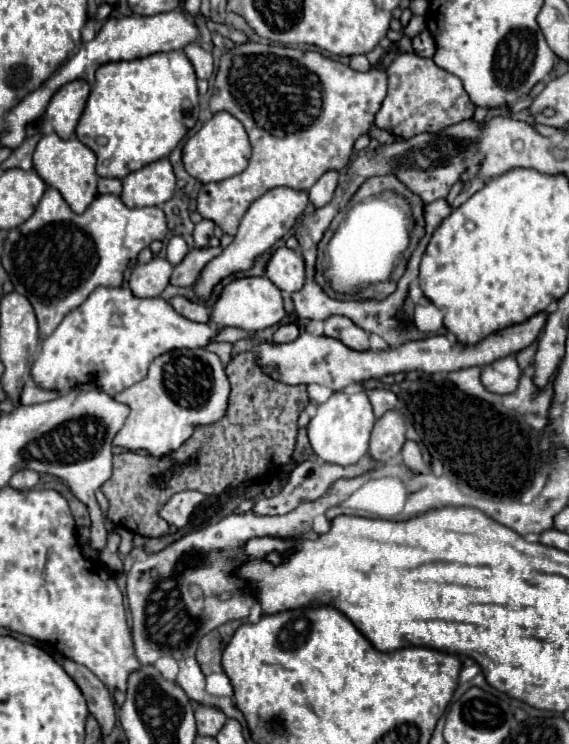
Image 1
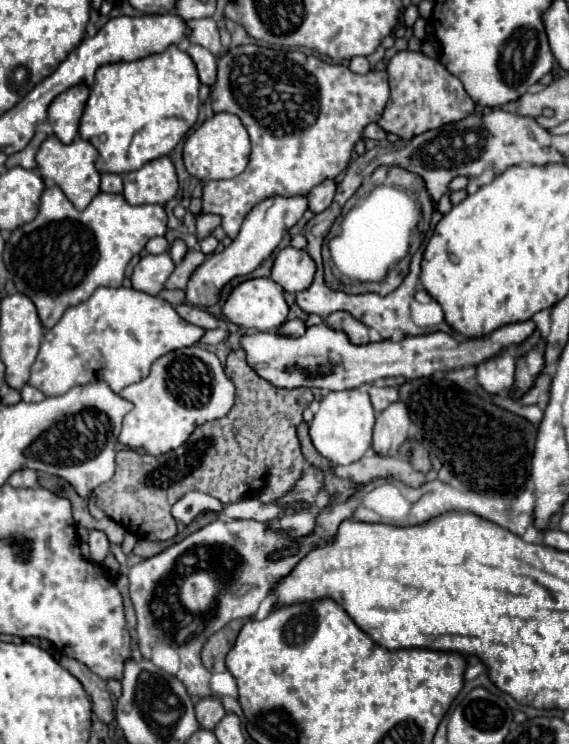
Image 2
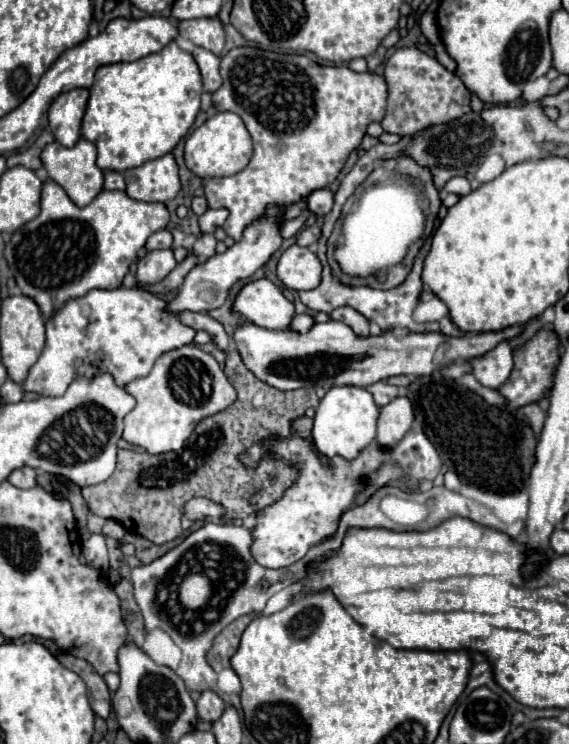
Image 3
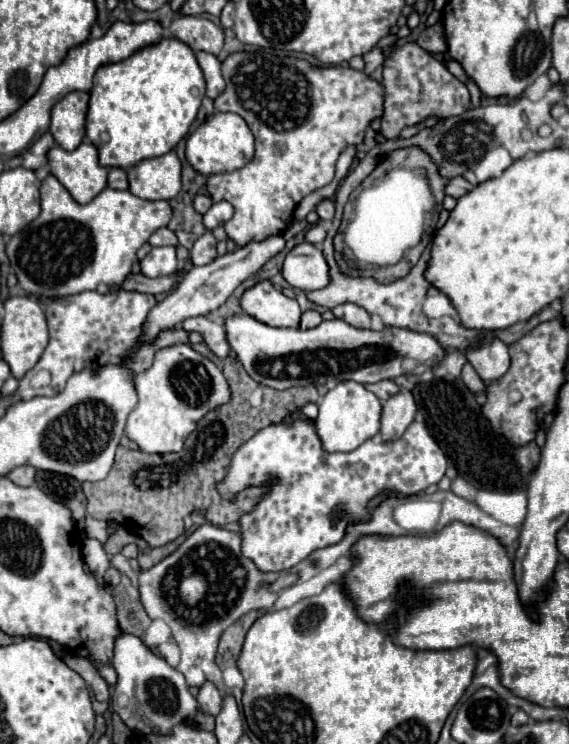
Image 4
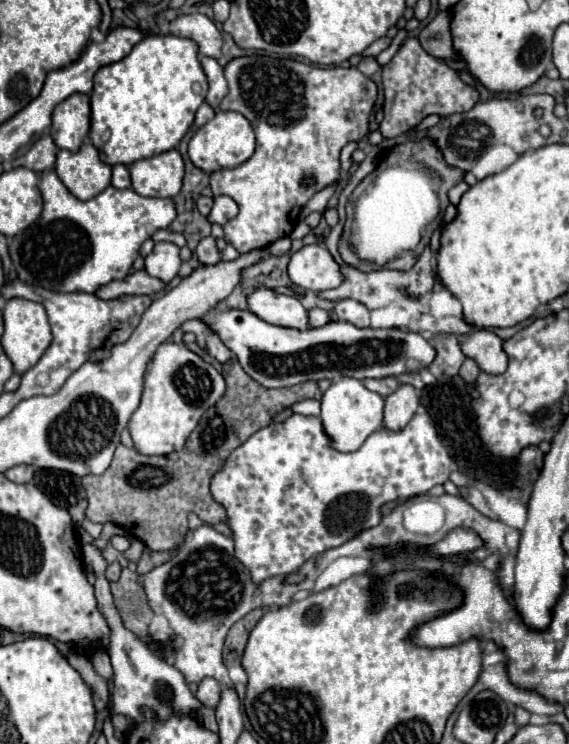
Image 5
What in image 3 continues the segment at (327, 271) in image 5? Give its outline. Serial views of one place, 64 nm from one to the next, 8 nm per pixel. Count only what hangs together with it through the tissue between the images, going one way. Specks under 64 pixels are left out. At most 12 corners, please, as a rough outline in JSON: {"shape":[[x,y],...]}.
{"shape":[[310,248],[282,252],[278,280],[296,292],[320,284],[322,264]]}

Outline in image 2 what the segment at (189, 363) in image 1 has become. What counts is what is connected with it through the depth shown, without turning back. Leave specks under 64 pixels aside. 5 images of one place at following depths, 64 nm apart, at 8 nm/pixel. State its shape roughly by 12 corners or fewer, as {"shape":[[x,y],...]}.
{"shape":[[196,344],[120,396],[118,442],[160,456],[224,418],[234,384]]}

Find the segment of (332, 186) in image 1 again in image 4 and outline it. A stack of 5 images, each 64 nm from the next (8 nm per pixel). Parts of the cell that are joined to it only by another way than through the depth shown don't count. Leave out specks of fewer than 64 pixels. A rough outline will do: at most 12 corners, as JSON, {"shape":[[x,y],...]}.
{"shape":[[330,198],[316,206],[320,220],[330,222],[334,216],[334,202]]}

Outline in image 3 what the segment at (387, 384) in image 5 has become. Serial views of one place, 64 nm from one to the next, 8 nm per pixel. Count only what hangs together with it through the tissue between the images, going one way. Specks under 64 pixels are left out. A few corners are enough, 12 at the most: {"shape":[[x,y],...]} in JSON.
{"shape":[[376,382],[366,390],[372,392],[378,408],[386,406],[400,392],[396,386]]}

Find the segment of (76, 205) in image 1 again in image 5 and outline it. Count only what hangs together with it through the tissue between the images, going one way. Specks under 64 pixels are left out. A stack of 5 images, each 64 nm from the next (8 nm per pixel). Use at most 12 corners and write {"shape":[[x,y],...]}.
{"shape":[[86,142],[58,150],[54,172],[78,200],[110,186],[112,168]]}

